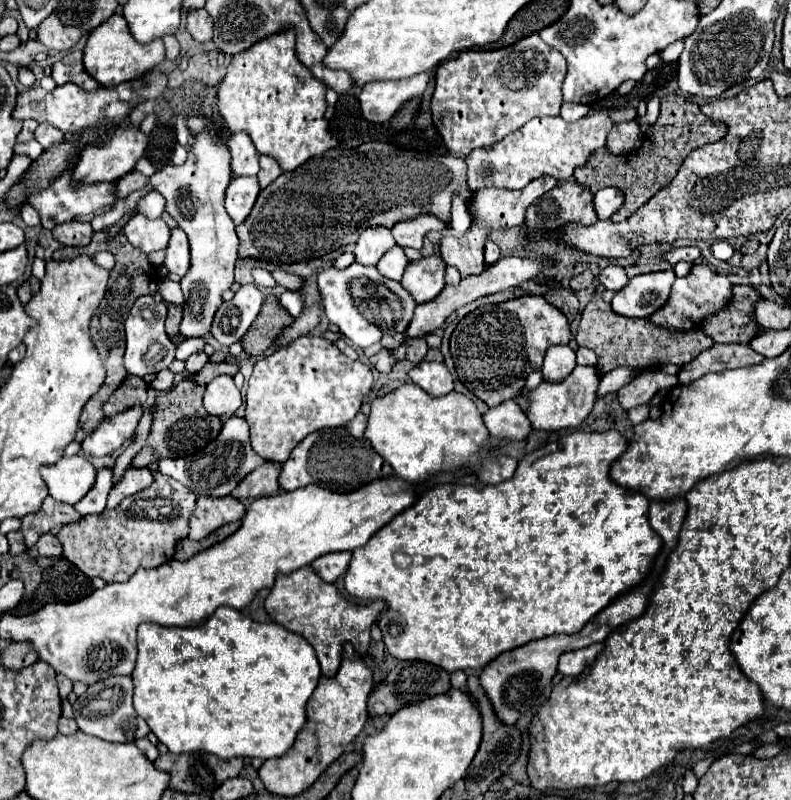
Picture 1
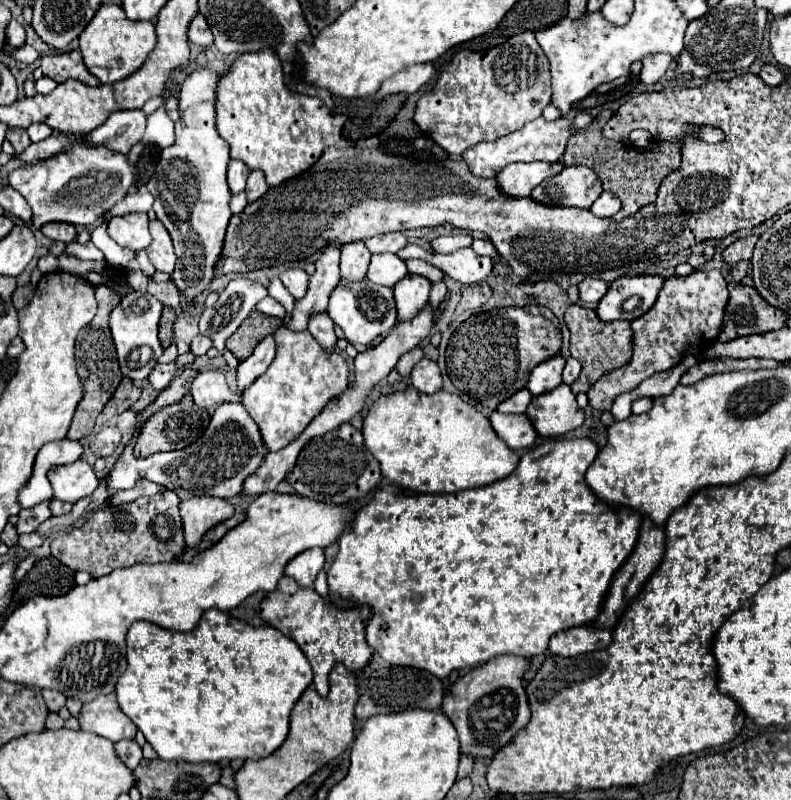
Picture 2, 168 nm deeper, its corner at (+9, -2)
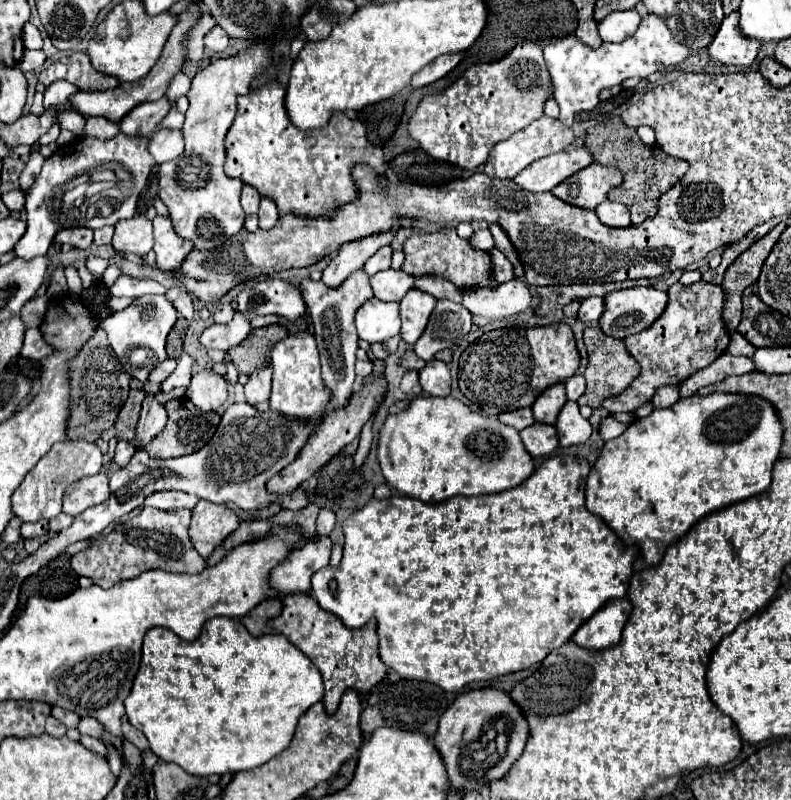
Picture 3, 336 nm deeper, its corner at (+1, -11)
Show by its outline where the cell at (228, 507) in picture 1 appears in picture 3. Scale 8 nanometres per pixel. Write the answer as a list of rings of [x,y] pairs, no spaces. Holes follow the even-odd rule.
[[[200,500],[192,510],[190,540],[194,548],[204,558],[208,558],[212,550],[220,546],[222,540],[238,528],[238,524],[240,518],[228,506]]]

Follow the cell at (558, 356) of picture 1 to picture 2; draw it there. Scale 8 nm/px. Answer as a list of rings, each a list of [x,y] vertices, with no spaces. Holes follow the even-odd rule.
[[[556,355],[554,359],[548,359],[544,363],[540,363],[538,367],[532,369],[530,381],[528,381],[528,391],[538,397],[544,395],[548,391],[552,391],[554,387],[558,387],[562,383],[562,369],[564,369],[564,359],[562,355]]]

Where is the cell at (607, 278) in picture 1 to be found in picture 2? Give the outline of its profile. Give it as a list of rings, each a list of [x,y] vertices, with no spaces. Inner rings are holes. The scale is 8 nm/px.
[[[586,277],[584,281],[578,283],[578,291],[580,291],[580,301],[598,303],[604,297],[604,293],[608,291],[608,283],[604,283],[602,279]]]

